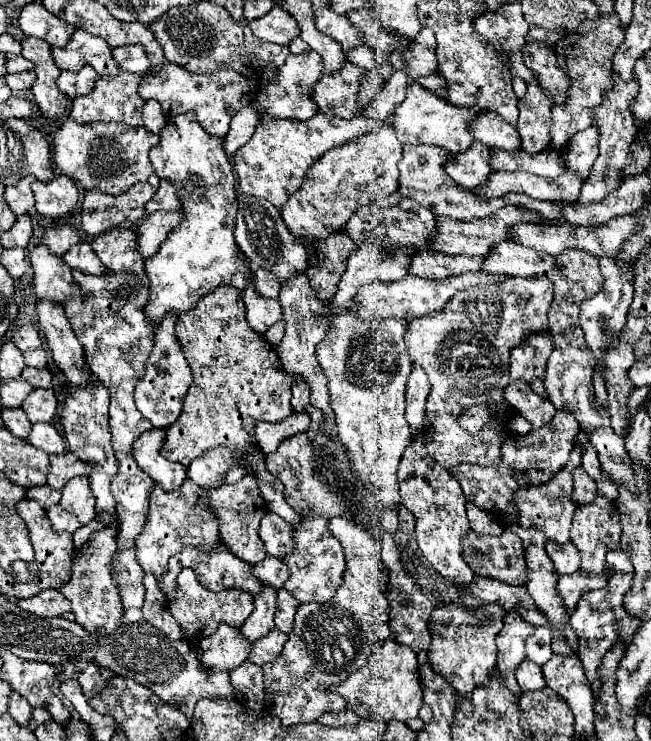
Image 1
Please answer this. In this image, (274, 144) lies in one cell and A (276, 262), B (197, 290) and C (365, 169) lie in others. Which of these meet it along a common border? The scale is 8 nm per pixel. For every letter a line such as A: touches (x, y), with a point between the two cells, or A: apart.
A: touches (262, 198)
B: touches (235, 175)
C: touches (324, 154)

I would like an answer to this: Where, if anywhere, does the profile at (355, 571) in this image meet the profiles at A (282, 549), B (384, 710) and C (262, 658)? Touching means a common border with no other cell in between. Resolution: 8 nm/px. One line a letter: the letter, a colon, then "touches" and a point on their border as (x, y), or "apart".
A: apart
B: touches (350, 674)
C: touches (280, 654)

